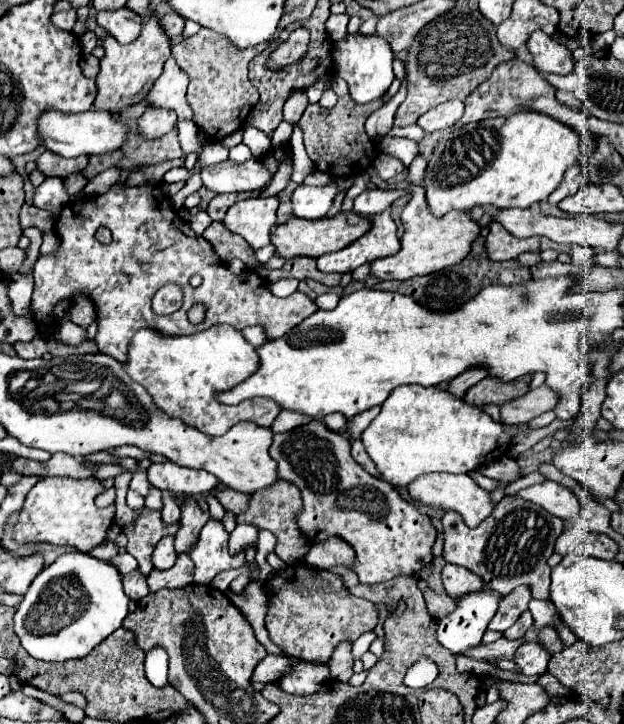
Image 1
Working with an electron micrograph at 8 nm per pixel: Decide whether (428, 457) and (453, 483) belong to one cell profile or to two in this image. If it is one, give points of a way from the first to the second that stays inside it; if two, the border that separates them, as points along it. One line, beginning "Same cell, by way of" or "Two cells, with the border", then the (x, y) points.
Two cells, with the border (403, 489), (408, 484), (411, 484), (414, 480), (416, 480), (416, 478), (428, 474), (445, 472), (462, 475), (468, 473)

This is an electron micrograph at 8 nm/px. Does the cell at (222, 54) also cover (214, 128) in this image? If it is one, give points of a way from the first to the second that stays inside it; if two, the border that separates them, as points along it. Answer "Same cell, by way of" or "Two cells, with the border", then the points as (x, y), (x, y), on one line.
Same cell, by way of (223, 91)

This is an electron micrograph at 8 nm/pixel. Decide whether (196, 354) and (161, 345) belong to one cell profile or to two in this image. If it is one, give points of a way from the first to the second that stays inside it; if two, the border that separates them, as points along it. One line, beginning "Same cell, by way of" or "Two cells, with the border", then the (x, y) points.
Same cell, by way of (179, 355)

